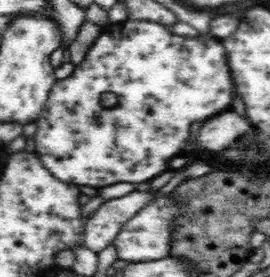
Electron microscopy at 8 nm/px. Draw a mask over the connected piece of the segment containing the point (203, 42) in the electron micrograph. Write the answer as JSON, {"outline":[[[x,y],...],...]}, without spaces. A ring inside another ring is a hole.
{"outline":[[[126,20],[124,32],[120,24],[114,28],[114,34],[102,32],[102,36],[94,40],[84,60],[75,65],[68,78],[54,83],[40,116],[35,120],[35,153],[44,168],[64,184],[86,185],[99,190],[108,185],[154,179],[168,170],[173,157],[184,152],[180,142],[188,138],[192,124],[231,108],[232,75],[228,70],[225,48],[219,39],[178,36],[163,24],[149,20]],[[104,92],[114,92],[117,104],[102,106],[100,96]]]}

